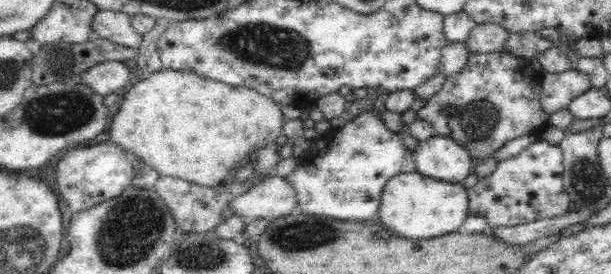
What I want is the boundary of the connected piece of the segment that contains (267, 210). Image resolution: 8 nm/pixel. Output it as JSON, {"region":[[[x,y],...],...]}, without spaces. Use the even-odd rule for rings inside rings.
{"region":[[[280,176],[264,179],[228,202],[232,214],[252,219],[275,219],[296,212],[296,191]]]}

